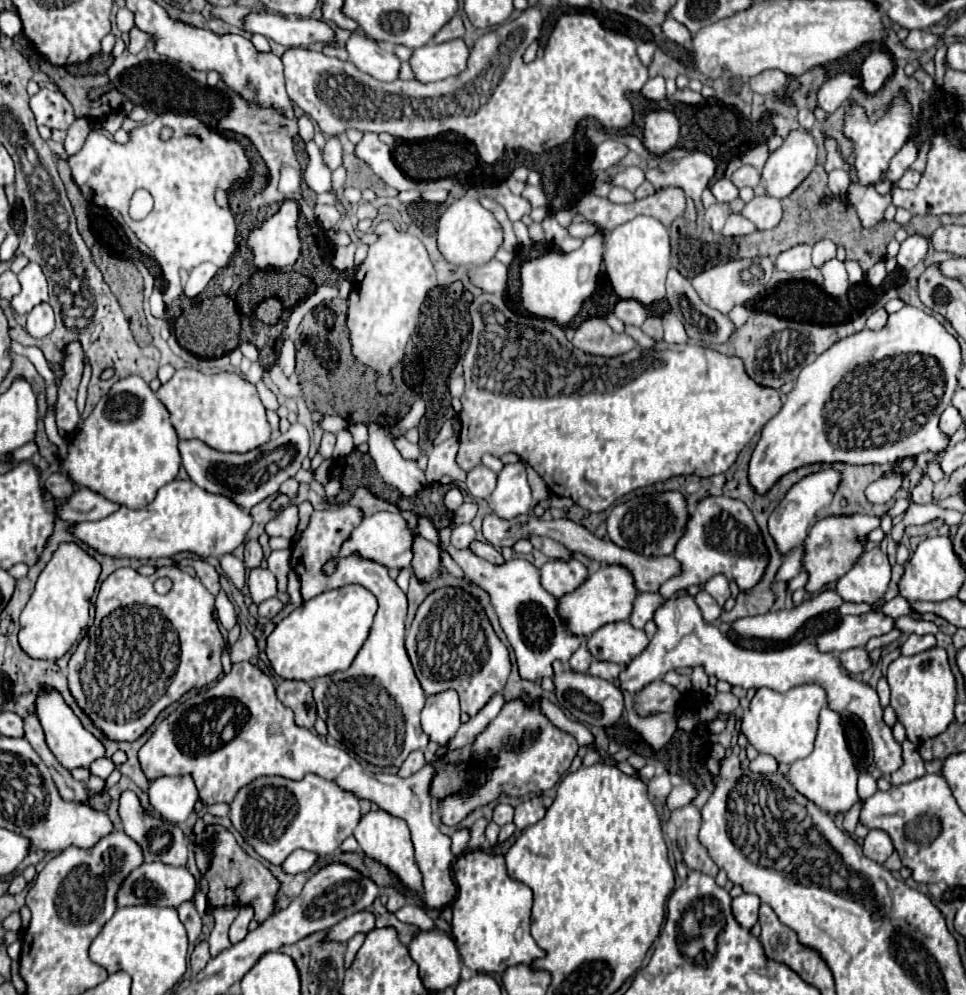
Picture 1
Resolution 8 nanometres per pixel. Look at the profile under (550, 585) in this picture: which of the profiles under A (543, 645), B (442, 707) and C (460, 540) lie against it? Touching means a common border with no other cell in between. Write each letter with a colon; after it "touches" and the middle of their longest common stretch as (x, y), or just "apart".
A: touches (544, 587)
B: apart
C: apart

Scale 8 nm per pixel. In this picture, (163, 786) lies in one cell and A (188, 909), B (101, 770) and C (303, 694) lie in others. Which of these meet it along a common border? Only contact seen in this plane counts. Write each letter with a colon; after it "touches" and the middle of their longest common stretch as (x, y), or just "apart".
A: apart
B: apart
C: apart

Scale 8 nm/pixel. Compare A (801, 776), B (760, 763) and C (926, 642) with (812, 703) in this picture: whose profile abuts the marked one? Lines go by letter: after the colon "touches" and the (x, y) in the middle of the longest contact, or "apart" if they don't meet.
A: touches (814, 738)
B: touches (771, 755)
C: apart

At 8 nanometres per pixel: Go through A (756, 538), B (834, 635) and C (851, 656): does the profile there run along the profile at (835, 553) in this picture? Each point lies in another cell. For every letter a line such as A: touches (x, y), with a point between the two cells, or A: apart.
A: apart
B: apart
C: apart

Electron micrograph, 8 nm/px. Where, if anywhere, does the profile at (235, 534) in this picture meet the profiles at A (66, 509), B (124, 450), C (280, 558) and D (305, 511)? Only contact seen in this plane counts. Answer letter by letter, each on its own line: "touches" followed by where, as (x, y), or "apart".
A: touches (97, 519)
B: touches (150, 502)
C: apart
D: apart

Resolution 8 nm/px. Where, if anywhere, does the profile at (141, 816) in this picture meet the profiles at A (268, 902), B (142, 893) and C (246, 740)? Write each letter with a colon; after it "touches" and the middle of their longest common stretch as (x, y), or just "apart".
A: touches (187, 840)
B: touches (164, 863)
C: apart

